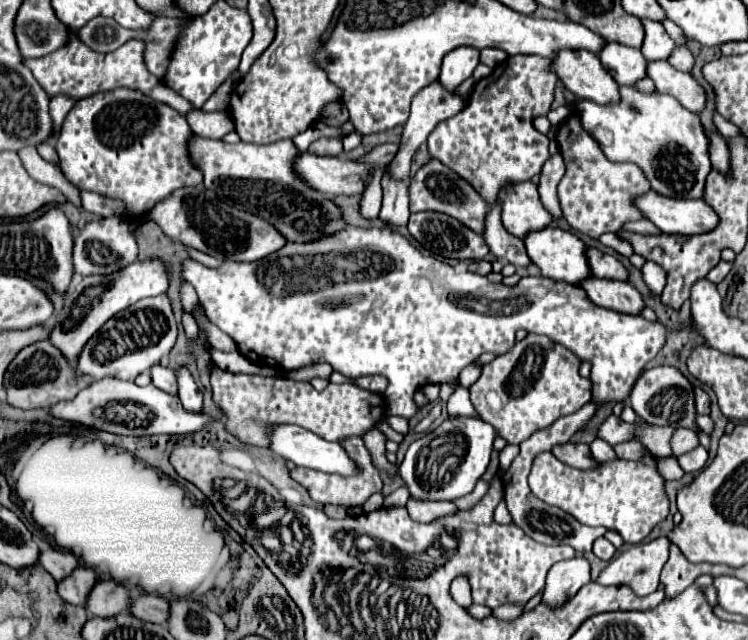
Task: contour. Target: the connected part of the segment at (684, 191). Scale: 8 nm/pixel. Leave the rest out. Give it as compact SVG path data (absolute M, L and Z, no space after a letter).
M620 86L620 102L596 104L578 100L576 112L582 128L600 144L612 162L632 162L648 178L652 190L670 198L702 198L704 180L712 170L708 138L696 114L682 108L672 96L640 92L634 86Z

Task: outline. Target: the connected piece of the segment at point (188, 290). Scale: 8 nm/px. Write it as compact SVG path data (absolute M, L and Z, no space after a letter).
M188 282L182 284L182 304L184 304L184 310L194 316L194 308L198 304L198 296L196 296L194 288Z

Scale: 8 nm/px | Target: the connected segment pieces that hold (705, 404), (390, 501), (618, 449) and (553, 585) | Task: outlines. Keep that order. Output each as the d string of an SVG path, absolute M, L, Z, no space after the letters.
M694 388L694 394L696 394L696 412L698 414L710 414L708 394L702 388Z
M402 486L402 488L398 488L396 492L392 492L390 496L384 498L384 506L386 506L386 508L388 508L388 506L404 506L408 498L410 498L410 492L408 492L406 486Z
M620 442L614 446L614 452L618 458L626 458L626 460L636 460L642 456L642 446L638 442Z
M584 556L556 562L548 572L542 602L550 606L560 606L588 582L590 582L590 564Z

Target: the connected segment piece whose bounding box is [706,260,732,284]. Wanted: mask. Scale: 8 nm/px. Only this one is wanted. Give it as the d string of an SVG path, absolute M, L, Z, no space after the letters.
M722 260L722 262L720 262L720 264L718 264L718 266L716 266L708 276L706 276L706 278L708 278L712 284L720 284L720 282L726 278L726 274L730 272L730 268L732 268L732 264Z

